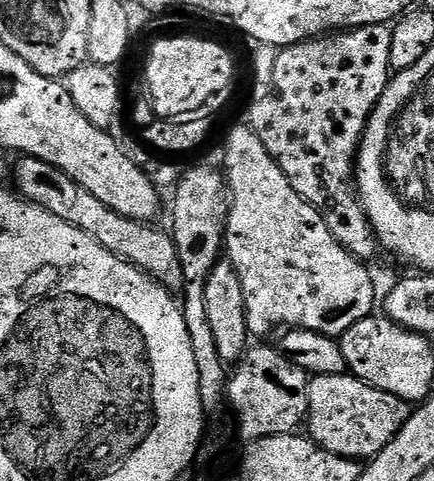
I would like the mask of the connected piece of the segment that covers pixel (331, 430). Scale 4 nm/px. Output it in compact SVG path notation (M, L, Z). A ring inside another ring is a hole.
M351 373L315 376L308 383L306 430L316 445L343 458L371 460L406 424L409 403L390 392L368 386Z

